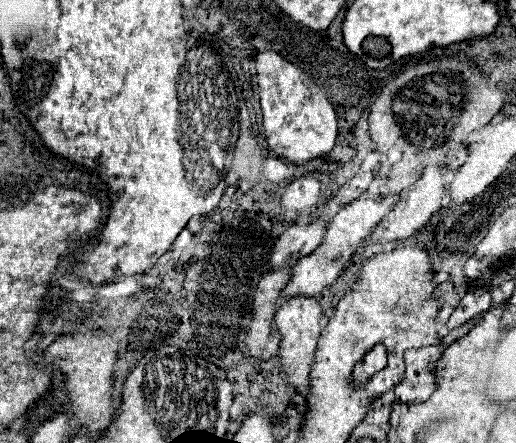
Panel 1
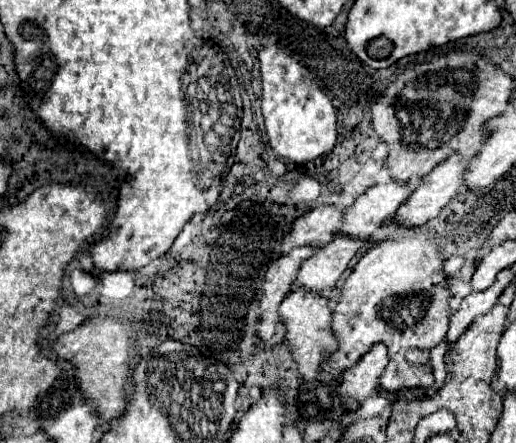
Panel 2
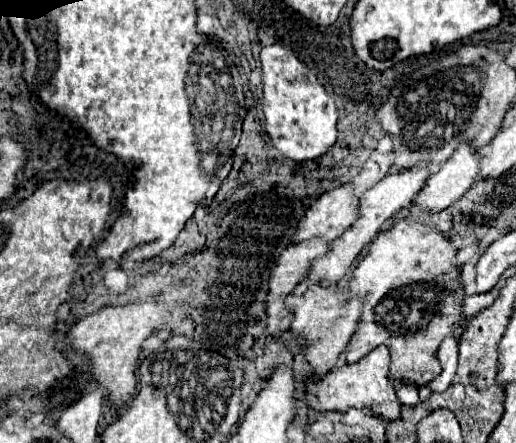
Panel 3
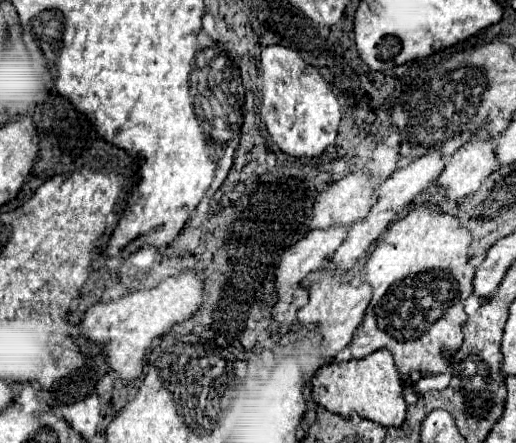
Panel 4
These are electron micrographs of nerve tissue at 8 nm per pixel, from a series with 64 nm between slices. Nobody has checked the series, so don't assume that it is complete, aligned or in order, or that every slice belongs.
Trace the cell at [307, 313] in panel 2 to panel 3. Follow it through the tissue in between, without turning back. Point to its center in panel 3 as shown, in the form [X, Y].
[321, 317]

